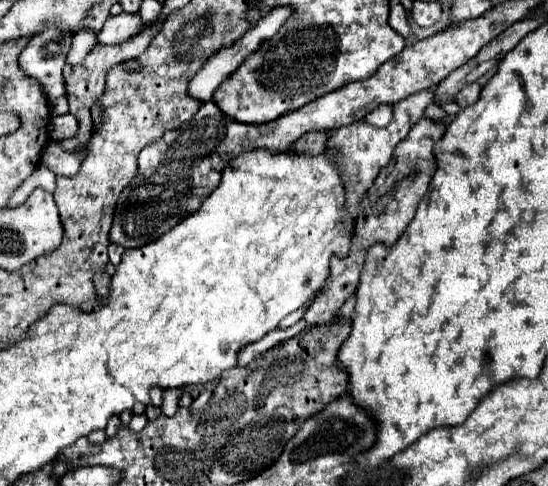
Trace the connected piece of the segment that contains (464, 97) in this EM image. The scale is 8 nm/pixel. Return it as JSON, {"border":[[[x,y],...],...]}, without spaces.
{"border":[[[466,84],[458,94],[456,94],[456,98],[454,98],[454,102],[460,106],[460,108],[466,108],[466,106],[470,106],[470,104],[474,104],[476,100],[478,100],[478,96],[480,96],[480,92],[482,92],[482,86],[480,84]]]}

